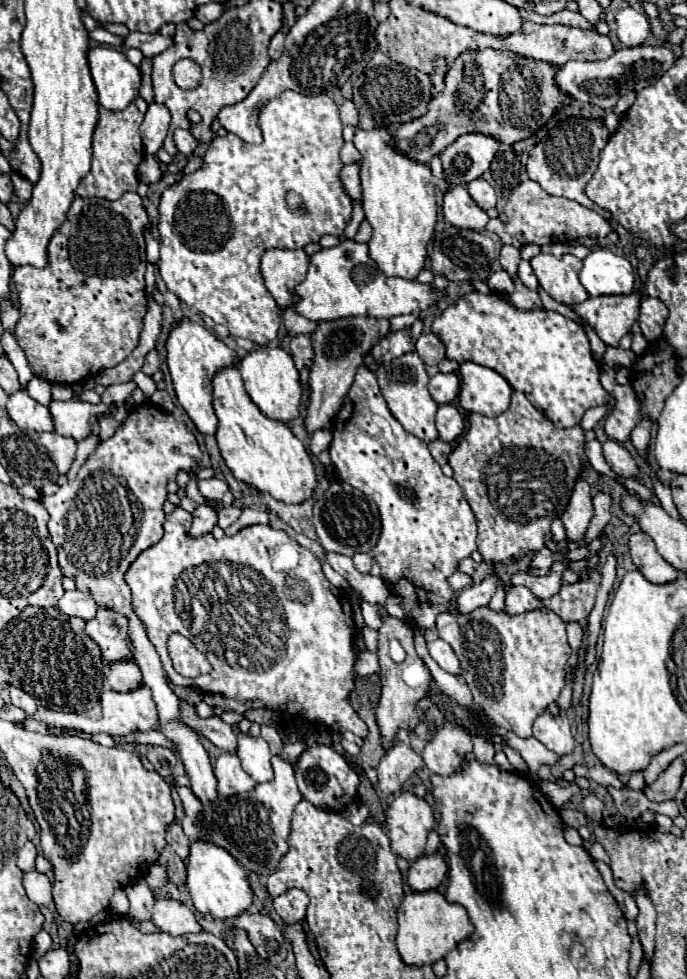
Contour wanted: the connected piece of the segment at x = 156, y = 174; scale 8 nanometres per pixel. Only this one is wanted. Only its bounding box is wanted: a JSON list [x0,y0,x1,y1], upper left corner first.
[139,156,161,184]

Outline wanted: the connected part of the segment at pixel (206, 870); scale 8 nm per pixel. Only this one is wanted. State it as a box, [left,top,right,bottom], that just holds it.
[187,842,253,920]

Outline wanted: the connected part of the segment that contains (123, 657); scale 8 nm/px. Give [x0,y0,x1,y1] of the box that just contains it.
[85,606,133,664]

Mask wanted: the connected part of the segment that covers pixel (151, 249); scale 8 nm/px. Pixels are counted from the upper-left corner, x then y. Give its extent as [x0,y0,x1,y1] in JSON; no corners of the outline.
[145,232,159,264]

